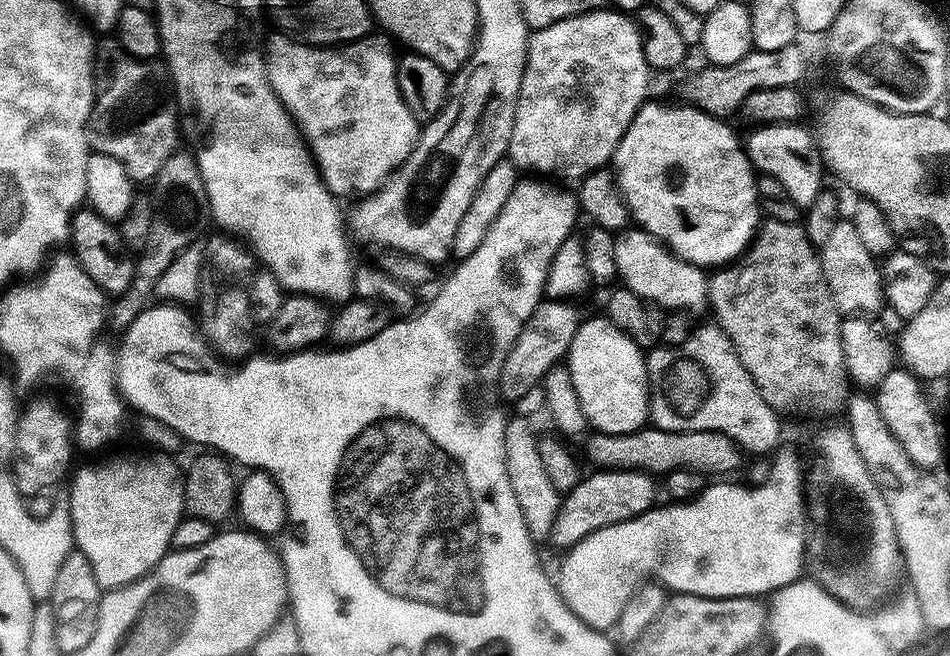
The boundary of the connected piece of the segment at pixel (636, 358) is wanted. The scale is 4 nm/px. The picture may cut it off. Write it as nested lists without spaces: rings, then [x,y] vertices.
[[[585,319],[581,323],[568,351],[566,367],[573,376],[585,418],[595,431],[621,436],[649,427],[652,411],[645,349],[622,334],[611,320]]]

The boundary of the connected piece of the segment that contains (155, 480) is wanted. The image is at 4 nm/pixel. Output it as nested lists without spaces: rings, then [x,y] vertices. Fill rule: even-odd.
[[[154,454],[156,456],[116,456],[113,460],[104,460],[101,464],[92,464],[89,468],[84,468],[80,473],[75,473],[72,484],[72,500],[70,499],[70,511],[72,513],[72,538],[75,547],[86,558],[90,558],[90,566],[94,566],[94,578],[98,578],[101,589],[111,590],[113,588],[125,588],[128,584],[133,584],[142,579],[146,574],[150,574],[158,565],[168,557],[168,553],[173,551],[172,539],[174,530],[186,519],[184,511],[184,480],[181,469],[176,469],[177,462],[164,454]]]

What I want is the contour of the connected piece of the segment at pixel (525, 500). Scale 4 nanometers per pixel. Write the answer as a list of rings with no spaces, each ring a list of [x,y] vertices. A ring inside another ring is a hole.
[[[524,418],[509,419],[506,430],[506,470],[510,474],[510,486],[514,486],[514,498],[522,506],[522,518],[530,530],[532,539],[537,542],[547,541],[552,535],[552,527],[562,503],[562,494],[550,482],[546,469],[542,467],[542,454],[538,432],[531,428]]]

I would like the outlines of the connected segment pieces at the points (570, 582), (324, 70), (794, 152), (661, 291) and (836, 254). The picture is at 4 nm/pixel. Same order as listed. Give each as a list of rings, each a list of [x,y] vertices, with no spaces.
[[[784,452],[772,464],[772,473],[768,476],[768,481],[761,488],[739,488],[732,482],[716,482],[704,489],[702,495],[687,502],[669,503],[669,508],[657,506],[637,520],[622,522],[618,526],[610,526],[606,530],[598,530],[594,534],[587,536],[582,542],[578,542],[567,553],[564,565],[560,568],[560,580],[558,576],[558,587],[560,596],[566,602],[566,606],[582,622],[586,622],[591,628],[597,630],[615,629],[618,618],[622,618],[622,610],[626,610],[626,602],[635,592],[642,587],[643,582],[659,582],[669,593],[682,596],[701,596],[702,598],[714,598],[715,600],[725,600],[726,598],[738,598],[739,596],[750,596],[753,598],[764,598],[769,594],[781,592],[783,588],[789,588],[805,575],[804,555],[808,552],[808,536],[810,540],[810,524],[806,519],[806,468],[800,465],[800,460],[792,452]]]
[[[291,34],[279,35],[269,40],[267,37],[264,69],[268,71],[268,81],[274,94],[292,115],[296,129],[304,137],[320,177],[337,198],[371,196],[412,157],[422,135],[421,125],[410,106],[406,106],[398,86],[400,66],[398,55],[392,49],[393,41],[383,35],[372,34],[354,44],[317,46]]]
[[[797,123],[757,127],[753,131],[756,133],[746,140],[746,151],[757,173],[778,178],[791,201],[802,212],[807,212],[810,206],[814,206],[818,195],[825,191],[826,170],[815,137],[809,129],[806,131],[802,127]]]
[[[628,230],[616,236],[619,283],[623,287],[629,288],[634,294],[638,294],[638,298],[646,298],[646,302],[654,302],[669,313],[707,313],[710,308],[708,302],[709,273],[703,268],[686,262],[681,256],[677,256],[667,244],[661,244],[648,232],[632,231]]]
[[[841,219],[835,227],[830,242],[820,252],[822,266],[825,268],[826,281],[837,303],[838,310],[844,318],[850,316],[875,317],[880,311],[885,311],[884,274],[877,257],[862,246],[862,237],[852,225],[851,219]]]

